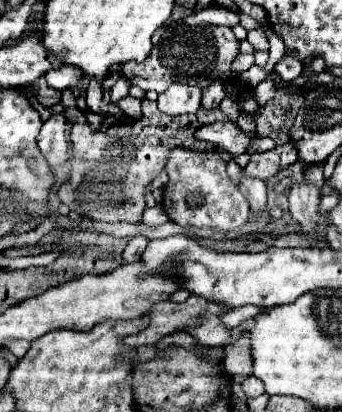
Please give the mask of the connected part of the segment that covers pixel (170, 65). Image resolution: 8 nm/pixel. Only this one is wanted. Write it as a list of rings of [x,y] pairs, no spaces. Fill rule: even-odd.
[[[196,26],[196,28],[186,30],[184,40],[186,40],[188,52],[170,50],[170,40],[168,40],[168,30],[166,30],[162,34],[162,42],[152,48],[150,56],[142,64],[126,62],[122,66],[124,76],[130,80],[130,84],[134,84],[142,90],[156,90],[156,92],[164,92],[172,82],[190,84],[190,86],[198,86],[204,90],[212,82],[222,80],[222,82],[238,88],[238,90],[232,90],[232,94],[236,94],[238,98],[248,96],[248,88],[242,86],[240,74],[230,72],[234,58],[240,54],[240,42],[236,42],[232,28],[228,28],[228,26]]]

